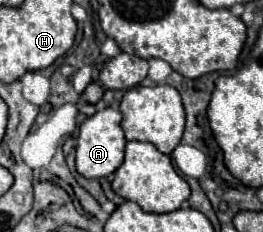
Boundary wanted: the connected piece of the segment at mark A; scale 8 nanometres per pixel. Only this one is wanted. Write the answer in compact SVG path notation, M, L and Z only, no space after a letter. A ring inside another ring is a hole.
M105 107L97 111L93 117L87 117L79 127L77 137L77 171L87 179L99 179L111 175L123 163L123 149L125 149L125 131L121 127L123 115L113 107Z

